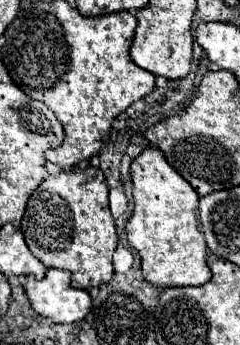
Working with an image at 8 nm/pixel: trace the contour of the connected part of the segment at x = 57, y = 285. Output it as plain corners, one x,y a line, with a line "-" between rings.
48,268
42,280
28,276
24,292
32,308
56,324
78,322
90,312
92,306
88,290
72,288
70,274
58,268

